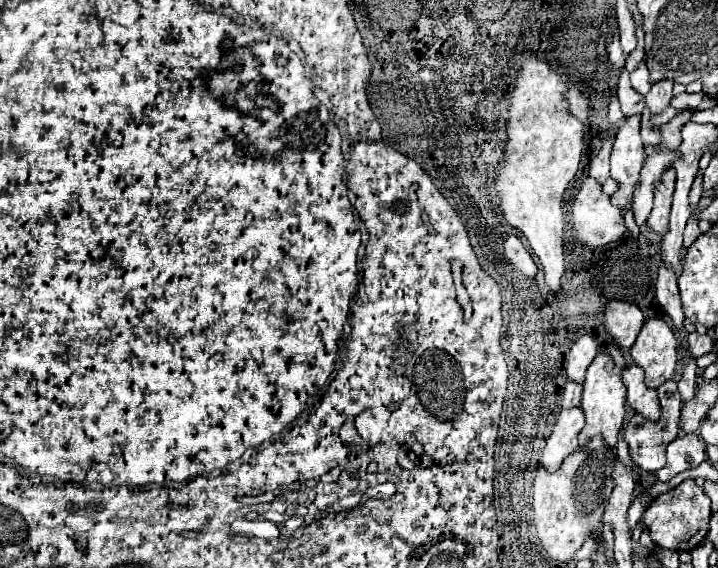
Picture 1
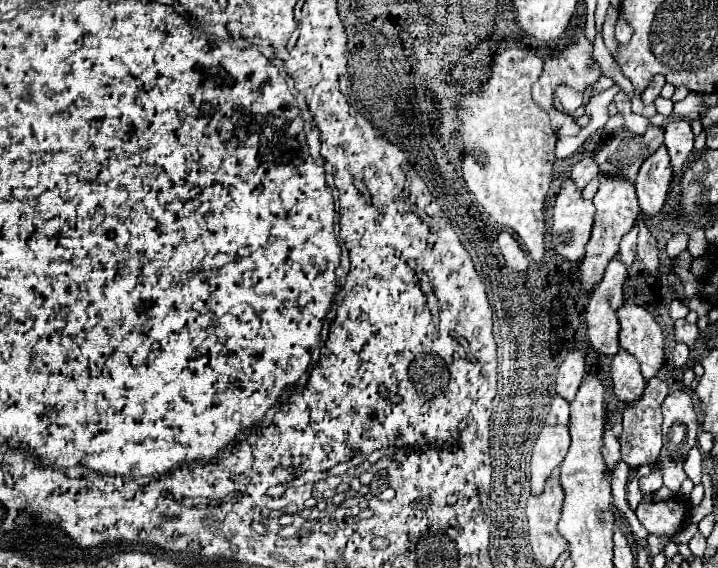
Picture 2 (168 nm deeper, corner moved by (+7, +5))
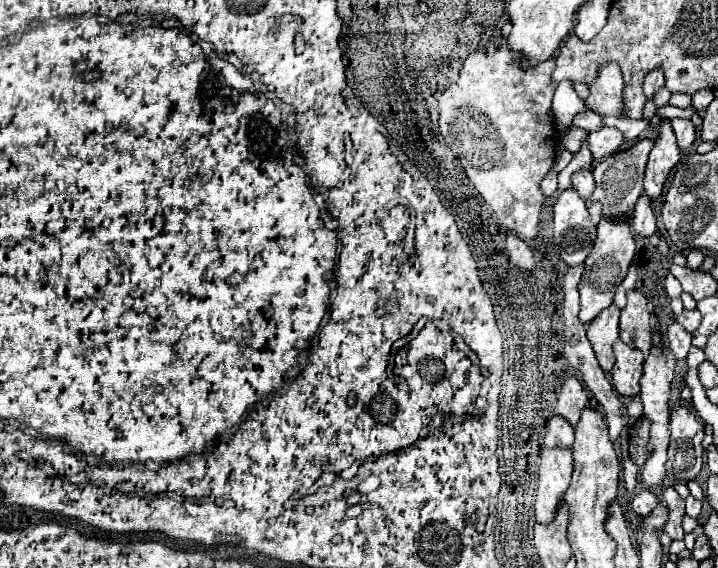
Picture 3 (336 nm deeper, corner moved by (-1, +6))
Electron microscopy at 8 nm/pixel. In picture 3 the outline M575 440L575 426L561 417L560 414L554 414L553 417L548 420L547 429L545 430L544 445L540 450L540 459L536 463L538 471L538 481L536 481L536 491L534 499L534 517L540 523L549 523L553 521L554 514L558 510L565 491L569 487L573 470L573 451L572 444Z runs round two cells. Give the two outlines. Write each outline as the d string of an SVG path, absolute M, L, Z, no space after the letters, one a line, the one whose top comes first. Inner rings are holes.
M554 414L548 420L545 430L544 443L547 447L571 447L575 440L575 426L561 417L560 414Z
M547 447L540 450L536 463L538 481L534 499L534 517L540 523L553 521L565 491L569 487L573 470L573 451L571 447Z

